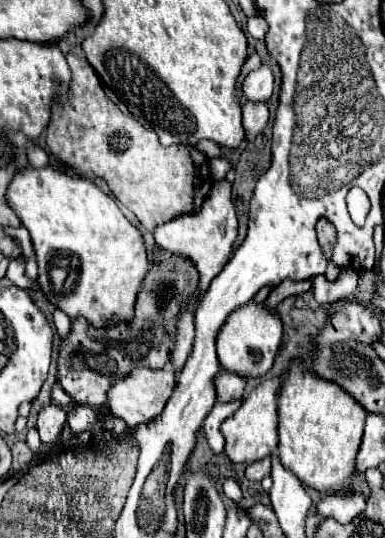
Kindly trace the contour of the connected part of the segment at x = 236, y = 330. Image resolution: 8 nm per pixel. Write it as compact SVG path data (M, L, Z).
M249 301L231 313L217 337L217 355L225 371L239 371L247 377L259 377L267 373L279 353L283 337L283 323L275 309L265 307L263 303Z

